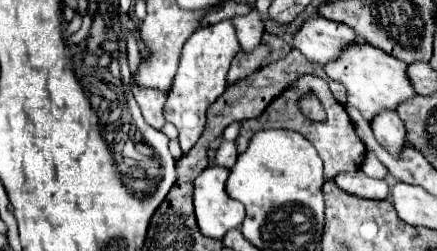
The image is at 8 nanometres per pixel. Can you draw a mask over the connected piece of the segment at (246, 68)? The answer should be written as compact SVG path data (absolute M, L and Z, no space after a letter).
M260 43L252 53L238 53L234 57L234 63L230 65L230 71L228 71L228 83L236 83L248 75L252 75L254 71L260 69L262 65L262 59L268 57L268 49Z

